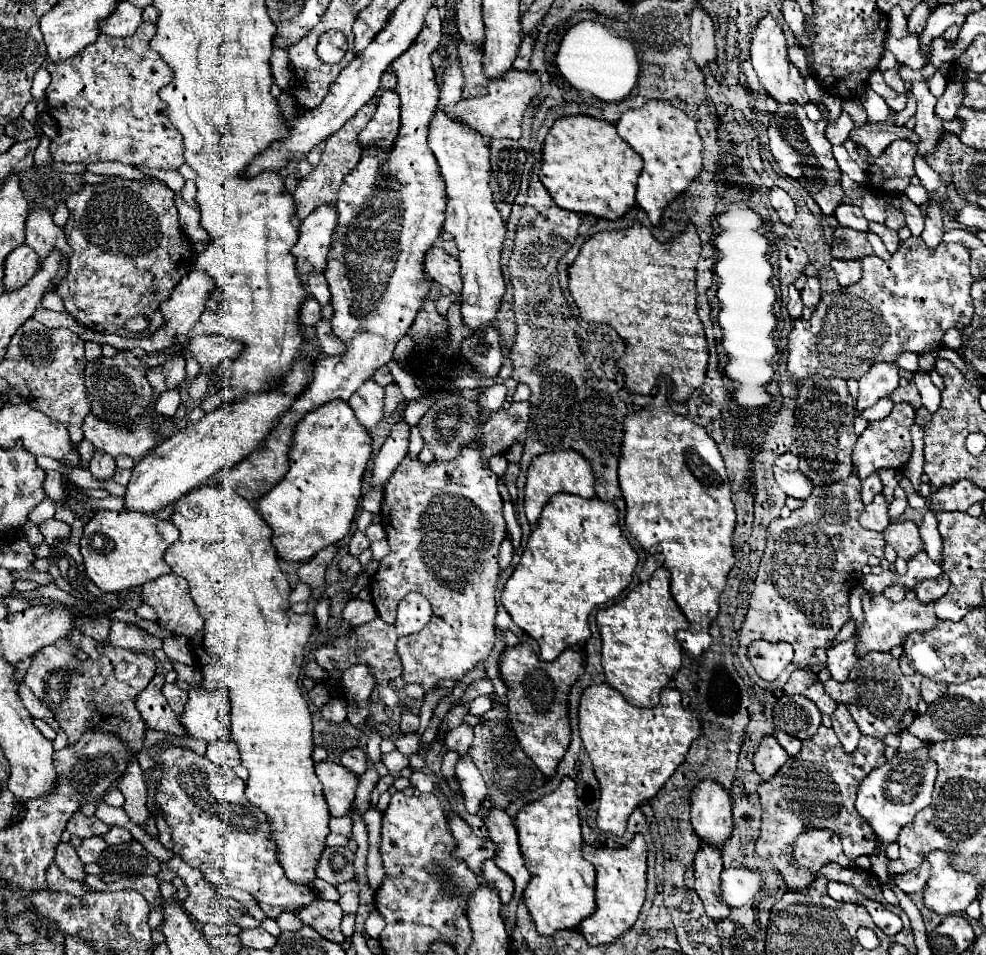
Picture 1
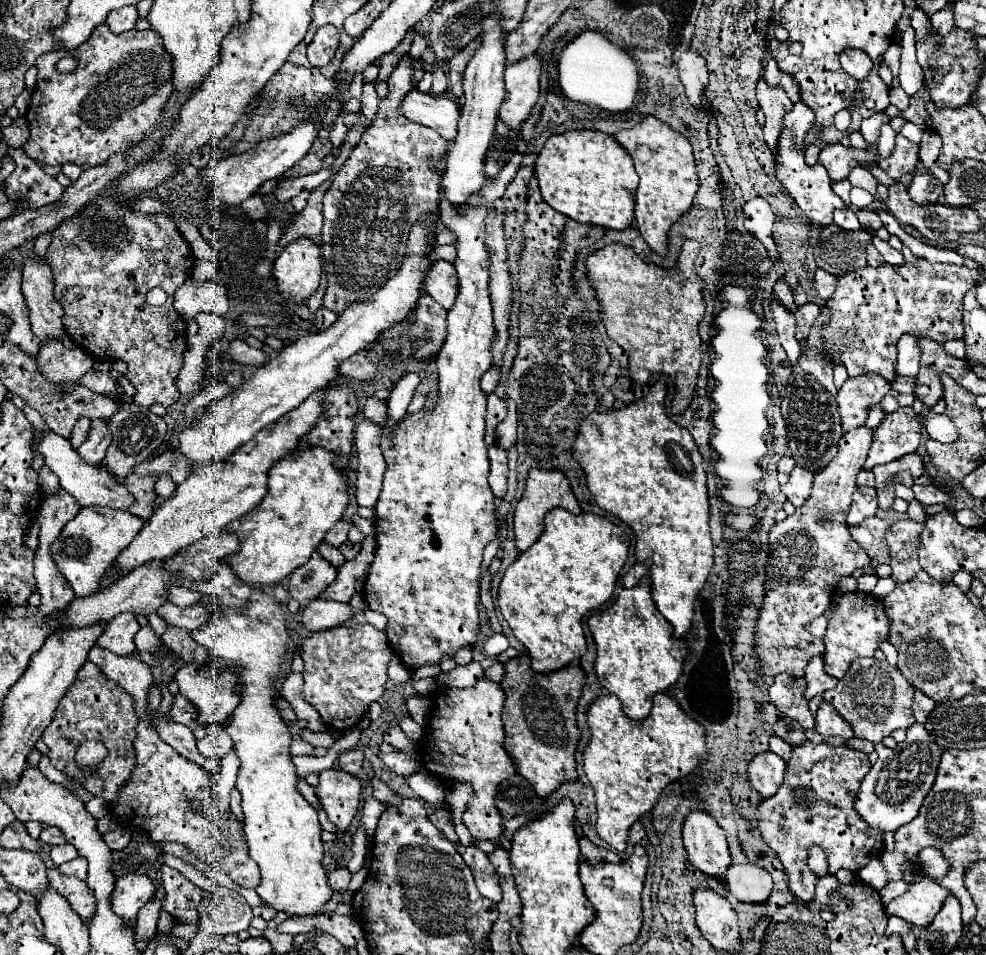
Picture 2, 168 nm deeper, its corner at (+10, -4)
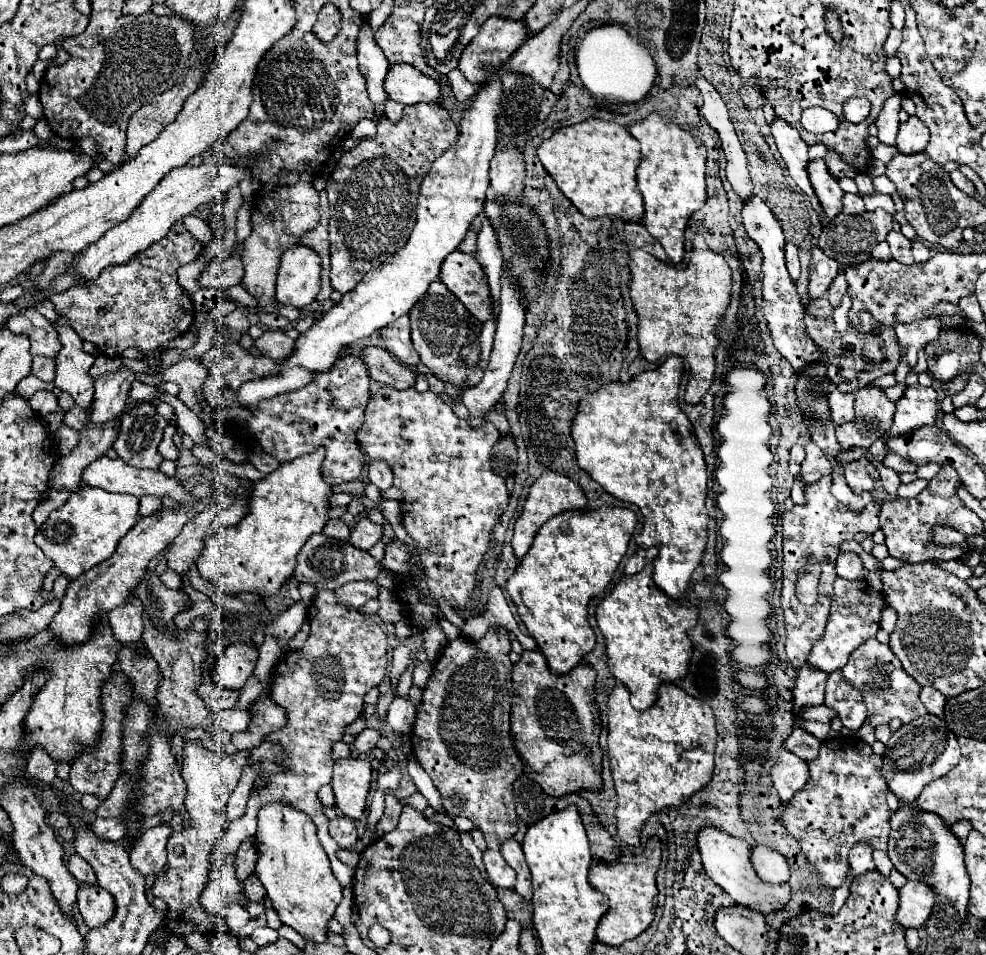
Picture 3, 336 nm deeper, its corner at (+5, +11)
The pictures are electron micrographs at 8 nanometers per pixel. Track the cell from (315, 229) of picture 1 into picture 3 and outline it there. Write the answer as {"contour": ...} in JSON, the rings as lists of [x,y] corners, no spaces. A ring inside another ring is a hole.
{"contour":[[[299,244],[289,248],[281,258],[277,276],[277,302],[281,306],[305,308],[321,288],[321,258],[311,248]]]}

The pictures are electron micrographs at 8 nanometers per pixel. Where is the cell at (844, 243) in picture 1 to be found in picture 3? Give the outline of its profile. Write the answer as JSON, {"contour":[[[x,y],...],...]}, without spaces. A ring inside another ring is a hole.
{"contour":[[[875,210],[875,212],[863,212],[857,216],[847,216],[847,214],[839,214],[833,220],[829,220],[819,236],[819,248],[827,254],[827,256],[835,256],[835,260],[839,264],[851,266],[851,264],[861,264],[863,260],[871,258],[871,250],[875,244],[883,242],[887,238],[887,234],[893,228],[893,216],[887,214],[885,210]]]}

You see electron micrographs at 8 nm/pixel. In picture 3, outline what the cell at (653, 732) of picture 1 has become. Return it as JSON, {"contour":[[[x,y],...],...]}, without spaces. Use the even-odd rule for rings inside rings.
{"contour":[[[667,682],[661,684],[661,696],[649,710],[635,710],[629,702],[629,690],[623,684],[617,684],[609,696],[609,758],[615,780],[615,790],[619,798],[617,806],[617,836],[623,844],[639,846],[639,834],[643,824],[651,814],[661,812],[663,808],[679,806],[687,802],[695,792],[703,790],[713,774],[713,752],[715,752],[715,716],[709,704],[697,700],[683,692],[679,686]]]}

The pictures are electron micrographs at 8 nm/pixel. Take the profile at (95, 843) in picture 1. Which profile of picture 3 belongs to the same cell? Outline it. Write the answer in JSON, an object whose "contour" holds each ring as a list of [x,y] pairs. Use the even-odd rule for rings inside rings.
{"contour":[[[73,854],[73,856],[69,858],[67,868],[69,868],[69,872],[75,876],[77,884],[81,884],[81,886],[97,886],[97,884],[95,884],[95,874],[93,874],[91,866],[89,866],[85,860],[81,860],[79,854]]]}

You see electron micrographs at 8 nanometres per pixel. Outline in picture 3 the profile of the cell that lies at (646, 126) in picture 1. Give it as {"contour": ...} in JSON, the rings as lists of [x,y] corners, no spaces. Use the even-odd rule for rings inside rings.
{"contour":[[[649,114],[645,120],[629,126],[633,138],[641,144],[641,164],[637,168],[637,186],[645,200],[643,226],[649,234],[659,240],[665,248],[669,260],[679,264],[683,260],[685,246],[685,226],[689,218],[703,208],[707,200],[705,184],[705,160],[707,152],[701,142],[695,140],[691,132],[681,130],[673,122],[659,114]]]}

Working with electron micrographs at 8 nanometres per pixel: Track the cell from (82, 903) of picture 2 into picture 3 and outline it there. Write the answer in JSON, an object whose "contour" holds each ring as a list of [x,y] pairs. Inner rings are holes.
{"contour":[[[81,886],[77,892],[77,904],[79,904],[79,912],[83,916],[83,922],[89,928],[99,928],[99,926],[107,924],[111,920],[111,916],[115,914],[113,896],[99,886],[97,888]]]}

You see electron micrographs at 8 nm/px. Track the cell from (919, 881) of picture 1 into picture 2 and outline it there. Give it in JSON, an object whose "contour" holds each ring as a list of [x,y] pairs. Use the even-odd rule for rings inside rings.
{"contour":[[[932,847],[930,849],[922,849],[916,857],[918,861],[918,867],[914,867],[914,871],[924,871],[928,877],[940,881],[946,871],[948,871],[948,865],[944,861],[944,857],[940,855],[940,851],[934,851]]]}

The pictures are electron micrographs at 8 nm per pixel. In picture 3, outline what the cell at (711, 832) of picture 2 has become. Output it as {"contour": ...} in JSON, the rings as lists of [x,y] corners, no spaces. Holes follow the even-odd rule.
{"contour":[[[703,828],[699,832],[699,852],[701,852],[701,860],[705,866],[707,876],[721,886],[737,904],[761,912],[763,916],[779,912],[785,908],[785,904],[791,900],[791,888],[789,884],[767,884],[763,882],[757,872],[751,866],[751,844],[747,844],[745,840],[733,838],[717,828]]]}

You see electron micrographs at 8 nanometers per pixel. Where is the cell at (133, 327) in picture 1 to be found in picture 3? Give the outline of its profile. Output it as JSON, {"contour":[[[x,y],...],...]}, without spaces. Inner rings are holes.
{"contour":[[[231,256],[223,262],[211,262],[205,272],[199,278],[201,286],[209,286],[209,288],[219,288],[219,290],[227,290],[231,286],[241,284],[243,280],[243,264],[239,256]]]}

